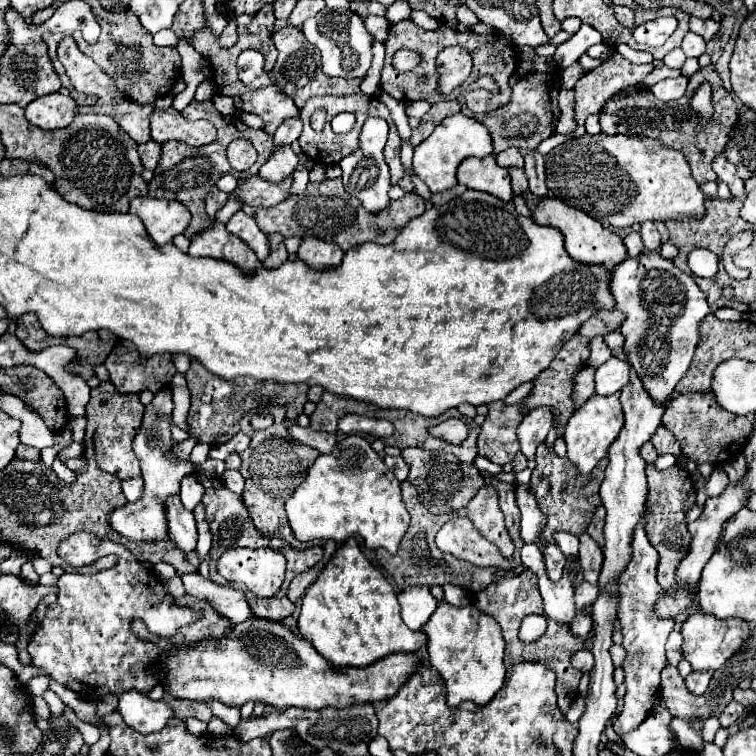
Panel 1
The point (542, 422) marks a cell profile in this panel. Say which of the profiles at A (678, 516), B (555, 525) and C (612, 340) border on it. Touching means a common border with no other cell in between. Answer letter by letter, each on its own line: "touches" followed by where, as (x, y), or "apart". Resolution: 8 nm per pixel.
A: apart
B: touches (536, 450)
C: apart

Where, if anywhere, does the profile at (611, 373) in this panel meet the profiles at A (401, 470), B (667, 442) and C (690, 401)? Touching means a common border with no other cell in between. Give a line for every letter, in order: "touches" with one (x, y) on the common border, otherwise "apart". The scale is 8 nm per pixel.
A: apart
B: apart
C: apart

